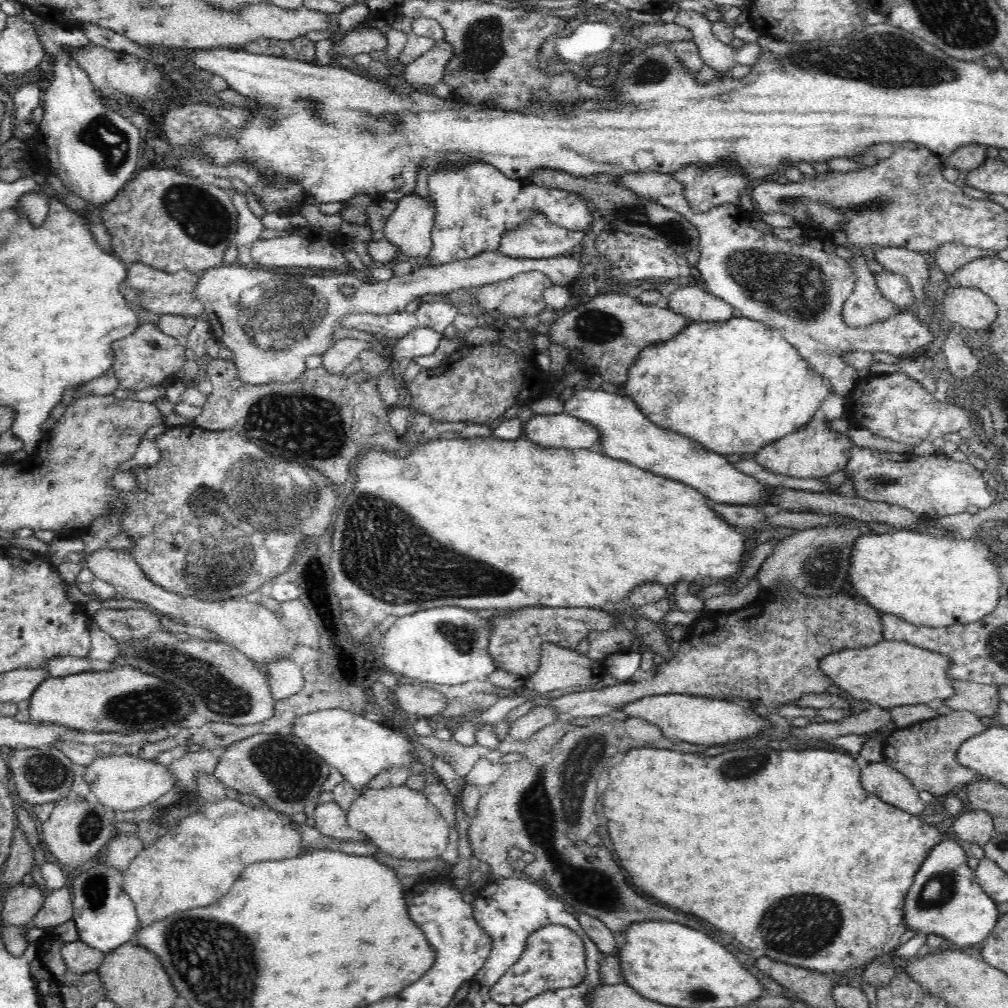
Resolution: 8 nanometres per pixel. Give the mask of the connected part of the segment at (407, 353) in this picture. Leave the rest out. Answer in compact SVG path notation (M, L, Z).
M416 328L408 336L392 341L390 356L401 362L403 359L414 359L434 354L443 336L430 328Z

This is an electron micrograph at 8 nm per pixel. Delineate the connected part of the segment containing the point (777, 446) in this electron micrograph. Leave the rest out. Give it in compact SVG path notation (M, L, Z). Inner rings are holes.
M821 415L812 419L805 428L790 436L783 436L775 440L774 444L763 446L754 454L752 460L769 470L770 473L788 476L795 479L821 479L844 470L848 463L852 448L852 441L847 433L833 432L825 426L826 419Z

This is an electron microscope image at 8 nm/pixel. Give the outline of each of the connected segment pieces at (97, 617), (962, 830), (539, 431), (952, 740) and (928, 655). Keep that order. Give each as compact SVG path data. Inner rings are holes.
M100 608L94 614L89 614L89 622L96 623L100 630L120 644L142 641L154 632L165 630L160 624L160 614L145 608Z
M961 812L954 822L954 831L960 840L966 840L984 849L984 845L995 836L993 819L988 812Z
M562 411L558 414L532 414L522 425L523 438L544 447L597 449L600 433L594 425Z
M959 710L903 729L894 729L882 742L884 761L910 779L916 790L927 790L934 797L946 796L954 786L967 785L980 778L975 770L958 762L957 752L961 744L987 728L980 722L979 716L967 710Z
M882 639L878 644L864 648L838 650L822 656L818 660L818 667L824 675L830 677L830 682L848 693L856 700L870 700L873 706L891 709L895 706L926 704L934 698L944 700L954 694L951 681L946 675L946 668L950 666L946 655L927 651L902 641L887 641Z

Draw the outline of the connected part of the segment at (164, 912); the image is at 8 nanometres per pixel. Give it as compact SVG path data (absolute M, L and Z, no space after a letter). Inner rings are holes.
M220 800L216 804L204 803L202 810L194 816L186 816L176 828L162 836L150 848L144 848L135 856L130 867L124 872L122 890L128 895L137 910L139 926L150 926L174 912L208 906L222 898L236 882L240 872L253 863L270 860L285 860L298 857L302 848L300 832L289 824L288 815L273 809L252 808L238 800Z

